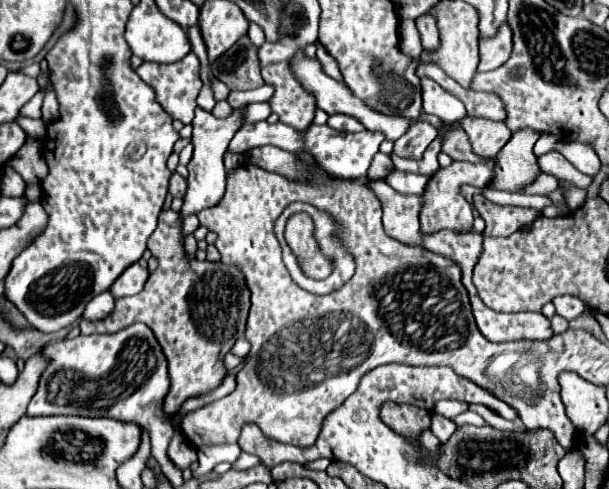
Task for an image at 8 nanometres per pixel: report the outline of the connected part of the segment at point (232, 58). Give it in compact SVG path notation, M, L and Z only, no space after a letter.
M248 35L238 39L238 43L234 43L234 47L230 47L230 51L226 51L220 61L210 67L210 71L232 91L246 91L264 85L260 77L258 47L252 45Z

